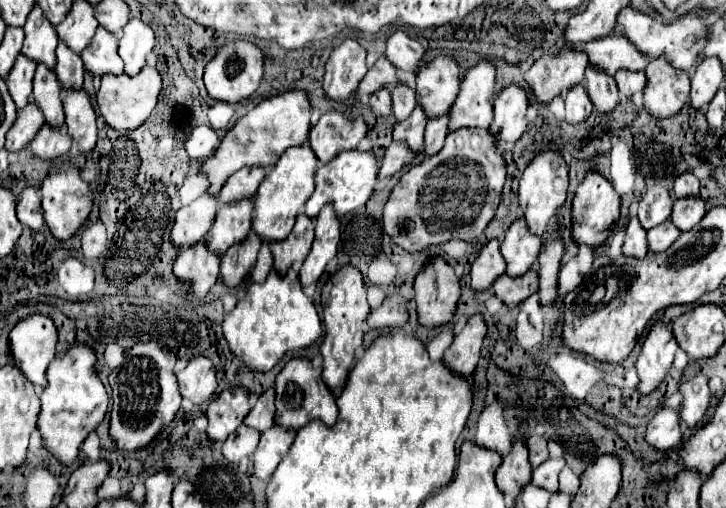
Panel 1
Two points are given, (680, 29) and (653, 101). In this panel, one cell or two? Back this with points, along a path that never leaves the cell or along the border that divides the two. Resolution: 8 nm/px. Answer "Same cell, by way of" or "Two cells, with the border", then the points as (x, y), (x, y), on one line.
Two cells, with the border (649, 62), (654, 59), (665, 58), (665, 60), (668, 63), (670, 63), (672, 67), (675, 67), (677, 70), (687, 71)

